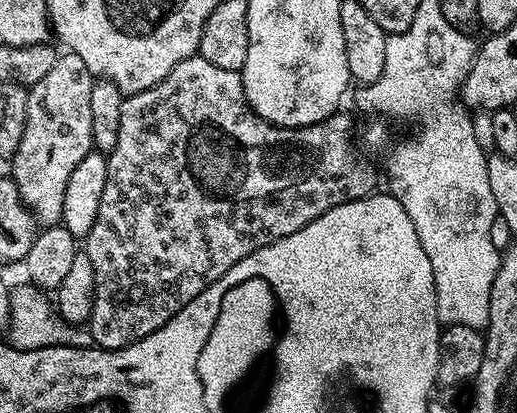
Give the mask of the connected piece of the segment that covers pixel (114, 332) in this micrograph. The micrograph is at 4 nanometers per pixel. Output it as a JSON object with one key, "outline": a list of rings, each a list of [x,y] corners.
{"outline":[[[198,56],[181,60],[181,64],[177,64],[173,68],[173,72],[169,72],[169,76],[165,76],[165,80],[153,84],[153,88],[145,88],[145,92],[126,95],[121,104],[121,132],[117,132],[117,144],[107,154],[107,179],[105,180],[105,192],[101,196],[101,209],[97,212],[97,224],[93,224],[89,236],[85,239],[85,253],[89,256],[89,260],[93,260],[93,276],[95,277],[95,299],[93,300],[93,314],[89,323],[89,331],[94,345],[100,350],[124,350],[126,346],[131,346],[137,340],[141,340],[145,336],[157,332],[157,328],[161,328],[177,312],[181,312],[181,308],[185,308],[185,304],[189,304],[189,300],[196,298],[206,286],[213,284],[221,276],[225,276],[225,272],[229,272],[229,268],[233,268],[233,264],[241,261],[246,254],[257,252],[257,248],[273,244],[277,240],[281,240],[285,236],[289,236],[293,232],[305,228],[305,224],[317,220],[317,216],[329,212],[329,208],[337,208],[341,204],[352,202],[358,198],[365,198],[368,194],[372,193],[376,189],[375,170],[359,155],[360,147],[357,145],[357,142],[357,147],[355,147],[355,142],[351,139],[351,118],[349,115],[343,113],[336,112],[330,114],[325,121],[318,122],[312,126],[298,126],[297,128],[274,126],[272,122],[266,122],[261,116],[257,116],[247,102],[245,88],[243,87],[243,75],[240,71],[230,70],[229,68],[217,68],[217,64],[209,64],[209,60]]]}

